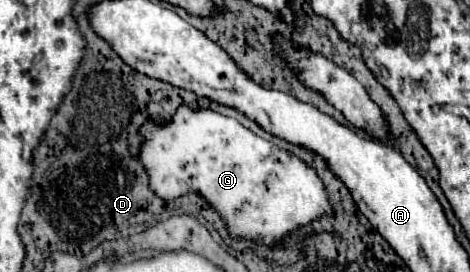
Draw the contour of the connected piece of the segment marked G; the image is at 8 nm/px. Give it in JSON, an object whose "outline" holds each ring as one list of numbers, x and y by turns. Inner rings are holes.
{"outline":[[182,106,182,110,174,114,174,122,170,122,170,126,150,130,150,142,146,142,146,150,142,150,142,164,150,174,150,188,160,198,170,200,188,192,204,196,214,208,218,208,234,238,254,238,262,244,274,244,294,228,308,224,324,212,332,212,326,202,324,184,308,164,290,152,280,150,270,140,252,134,234,118,226,118,212,110,194,112]]}

